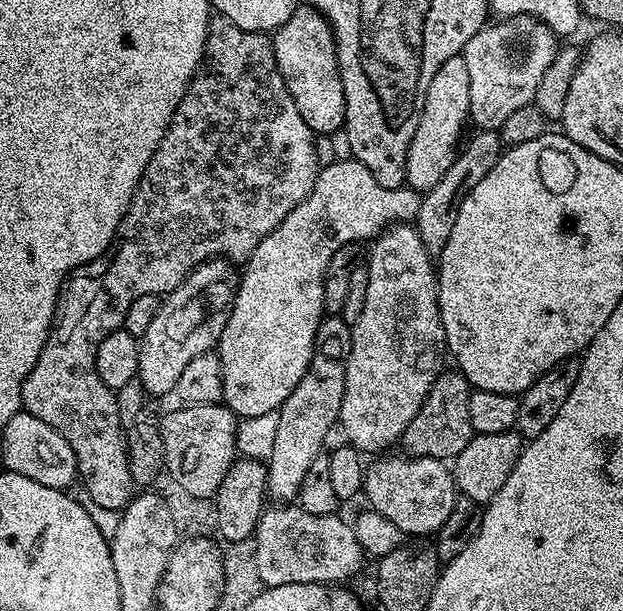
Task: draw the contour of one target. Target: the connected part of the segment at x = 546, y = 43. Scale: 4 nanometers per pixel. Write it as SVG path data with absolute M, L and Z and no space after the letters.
M511 16L493 23L480 28L471 42L467 42L463 53L467 75L471 77L469 119L481 130L496 129L519 106L532 104L539 81L557 56L559 47L558 36L533 16Z

